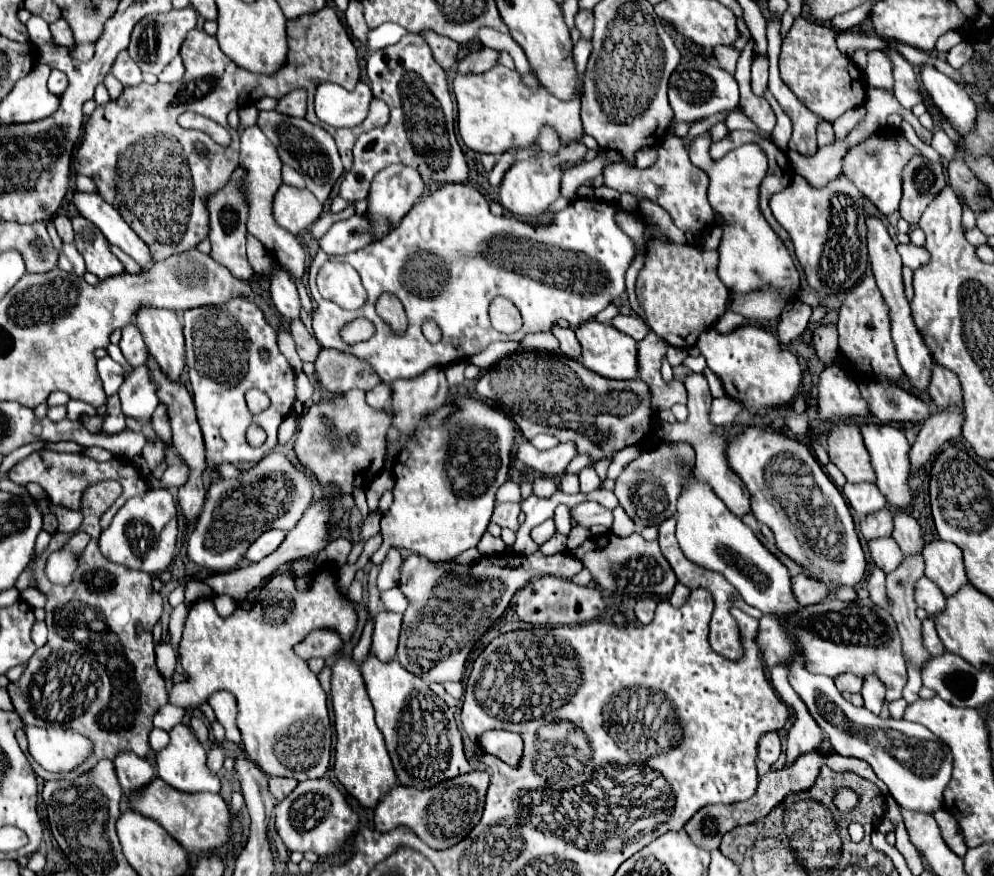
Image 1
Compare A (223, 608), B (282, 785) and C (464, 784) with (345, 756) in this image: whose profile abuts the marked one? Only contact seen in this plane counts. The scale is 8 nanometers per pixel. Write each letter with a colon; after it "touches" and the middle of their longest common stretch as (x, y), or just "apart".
A: apart
B: apart
C: touches (384, 796)

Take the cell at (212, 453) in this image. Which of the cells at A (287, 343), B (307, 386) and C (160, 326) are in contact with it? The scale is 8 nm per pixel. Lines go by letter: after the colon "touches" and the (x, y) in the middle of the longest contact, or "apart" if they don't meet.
A: touches (283, 353)
B: touches (295, 387)
C: touches (184, 342)

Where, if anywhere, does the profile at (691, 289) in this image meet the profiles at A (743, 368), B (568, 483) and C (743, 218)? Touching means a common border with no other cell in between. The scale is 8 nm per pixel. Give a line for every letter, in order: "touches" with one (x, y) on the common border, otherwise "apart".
A: touches (700, 335)
B: apart
C: touches (719, 276)

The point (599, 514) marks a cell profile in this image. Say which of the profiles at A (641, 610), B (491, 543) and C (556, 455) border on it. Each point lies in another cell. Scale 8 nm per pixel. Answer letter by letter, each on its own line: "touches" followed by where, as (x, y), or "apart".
A: apart
B: apart
C: apart

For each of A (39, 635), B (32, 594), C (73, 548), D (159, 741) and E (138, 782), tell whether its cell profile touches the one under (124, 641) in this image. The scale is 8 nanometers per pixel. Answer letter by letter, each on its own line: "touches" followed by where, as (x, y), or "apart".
A: touches (46, 634)
B: touches (43, 592)
C: touches (78, 560)
D: touches (148, 742)
E: touches (130, 752)

